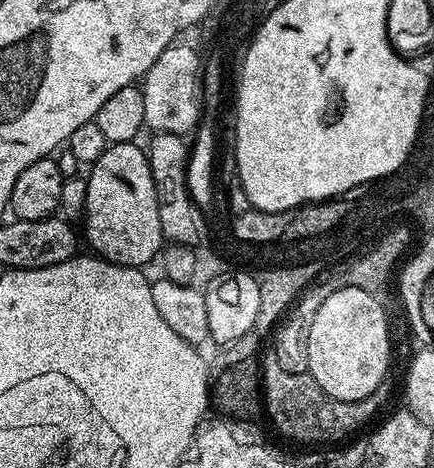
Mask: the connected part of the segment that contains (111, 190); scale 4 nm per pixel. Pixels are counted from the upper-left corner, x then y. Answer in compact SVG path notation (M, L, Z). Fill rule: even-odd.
M140 143L109 144L105 152L88 169L86 202L83 225L89 231L89 244L100 259L128 268L141 268L158 259L163 248L159 226L159 202L155 198L155 182L151 178L151 166L144 147Z

